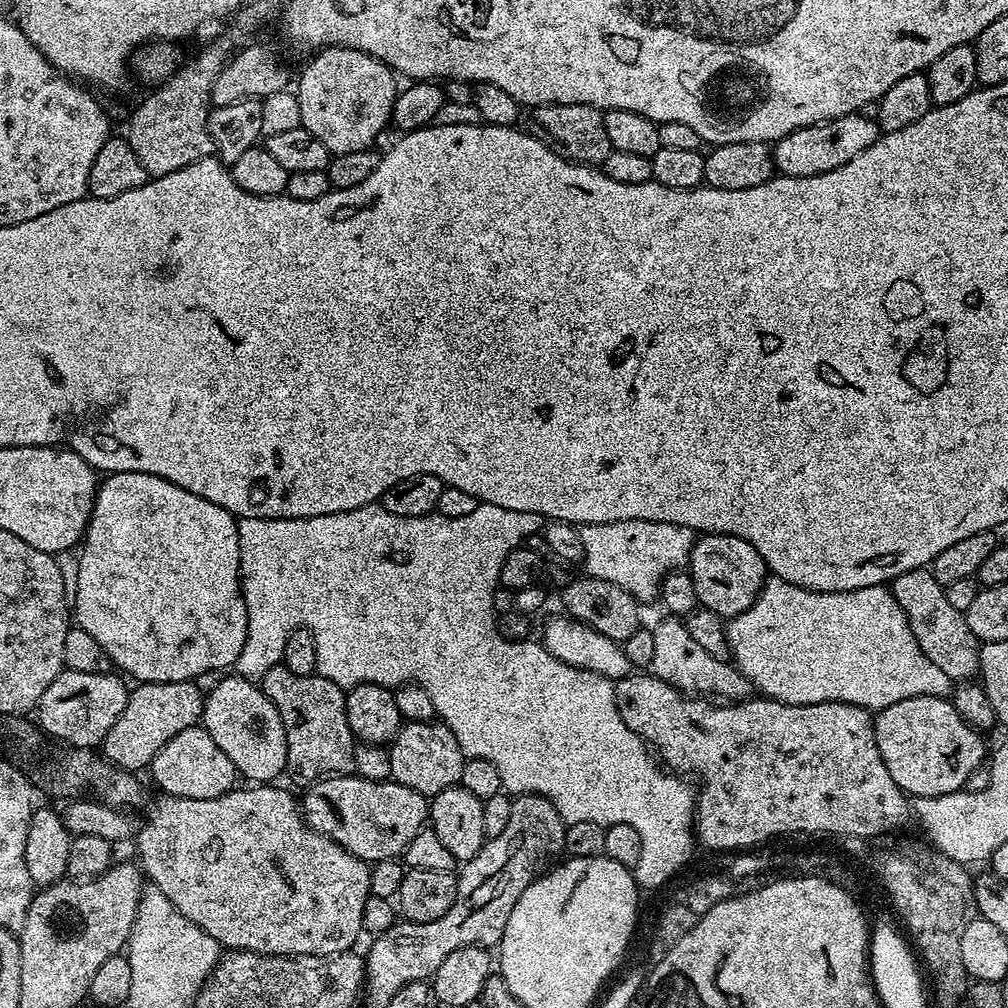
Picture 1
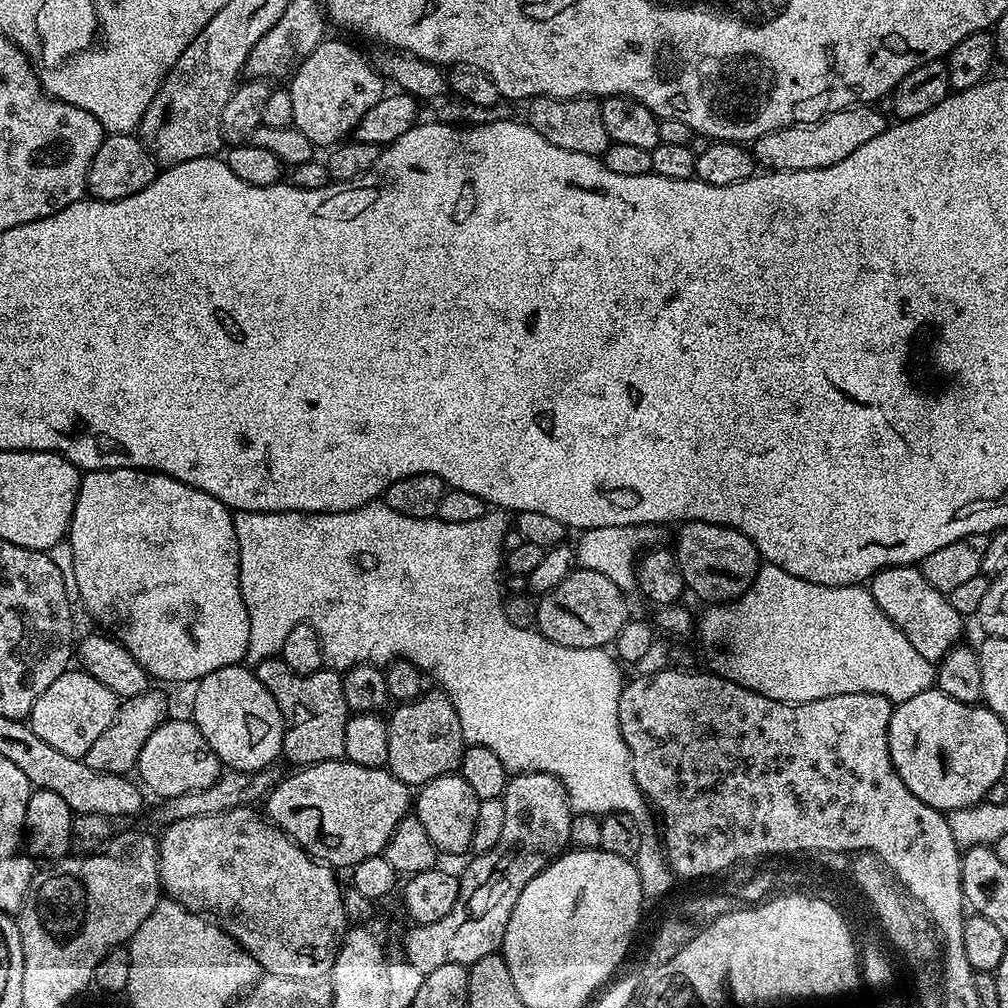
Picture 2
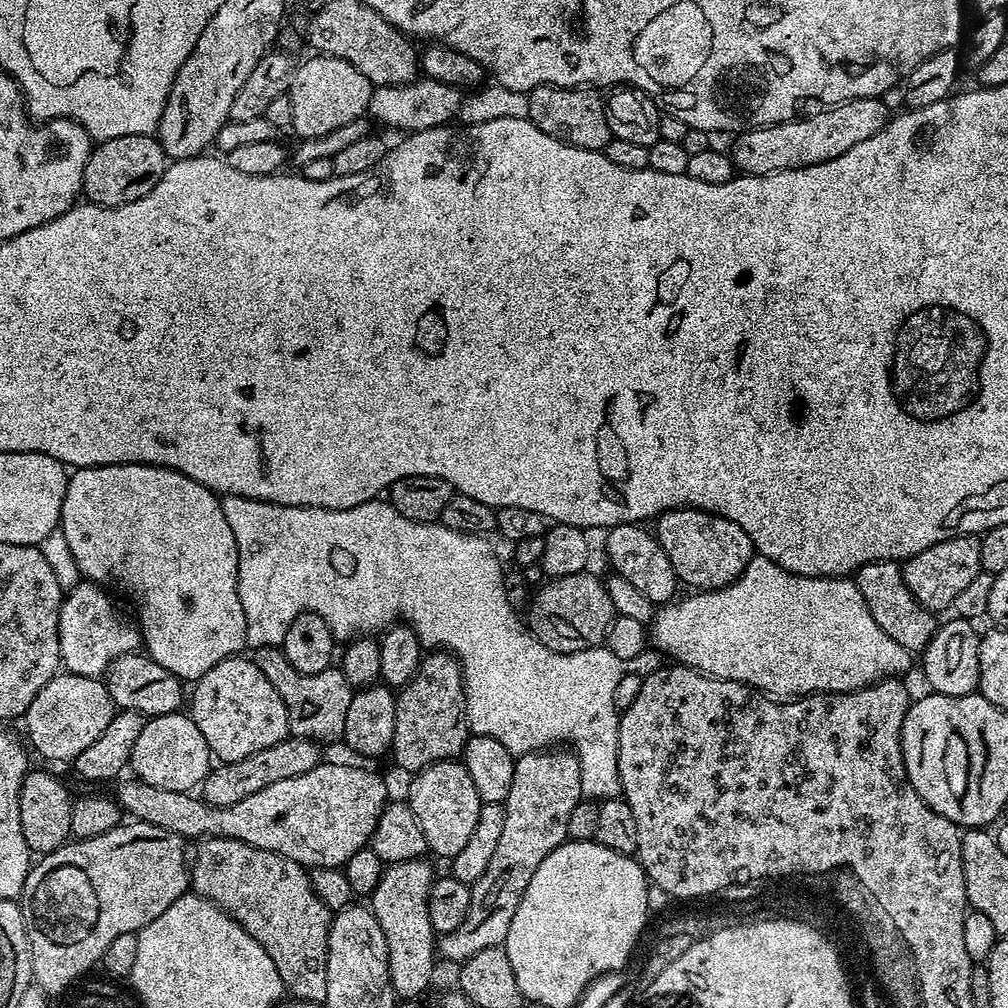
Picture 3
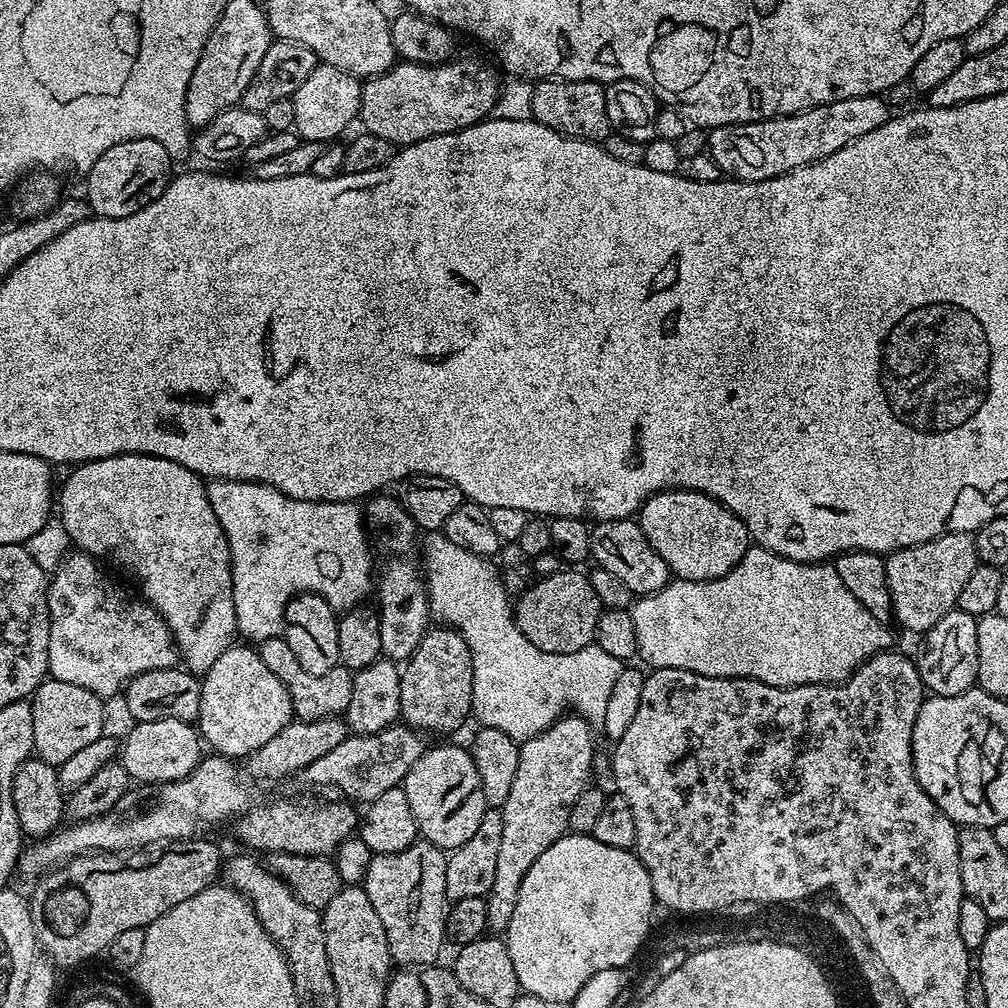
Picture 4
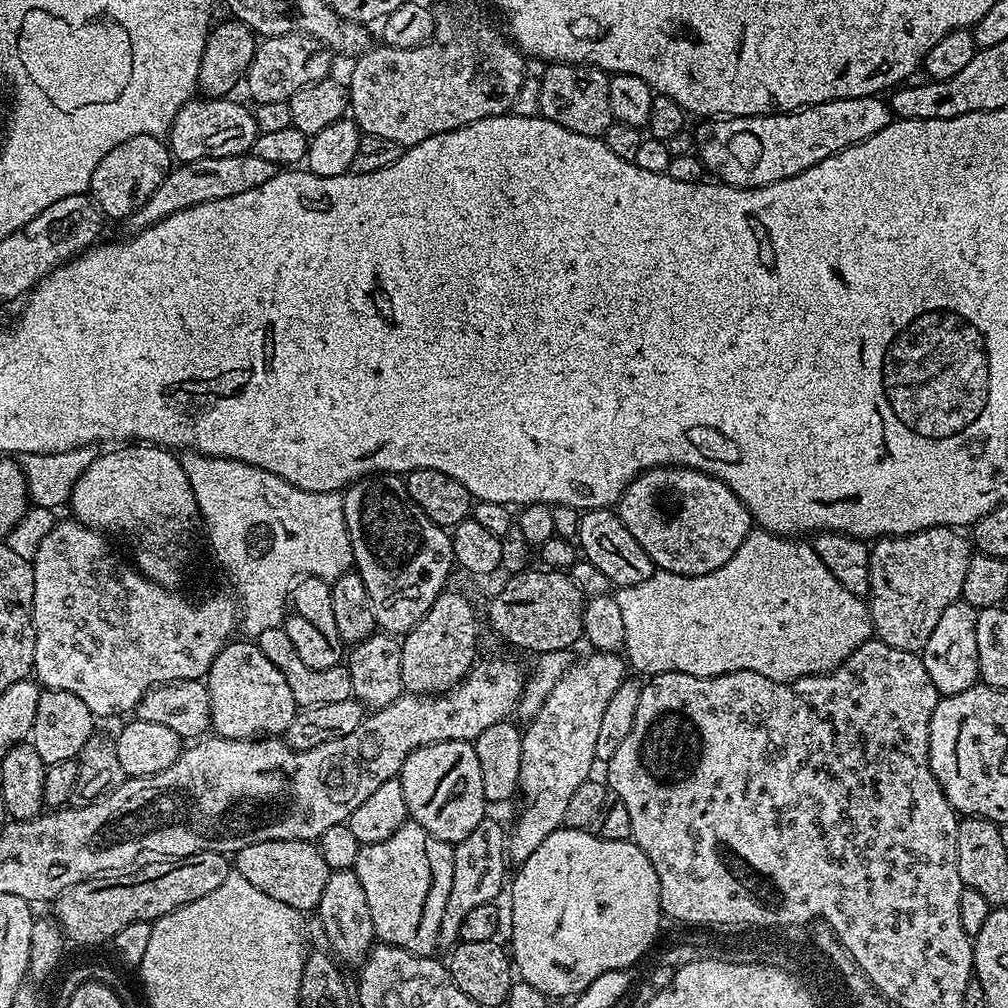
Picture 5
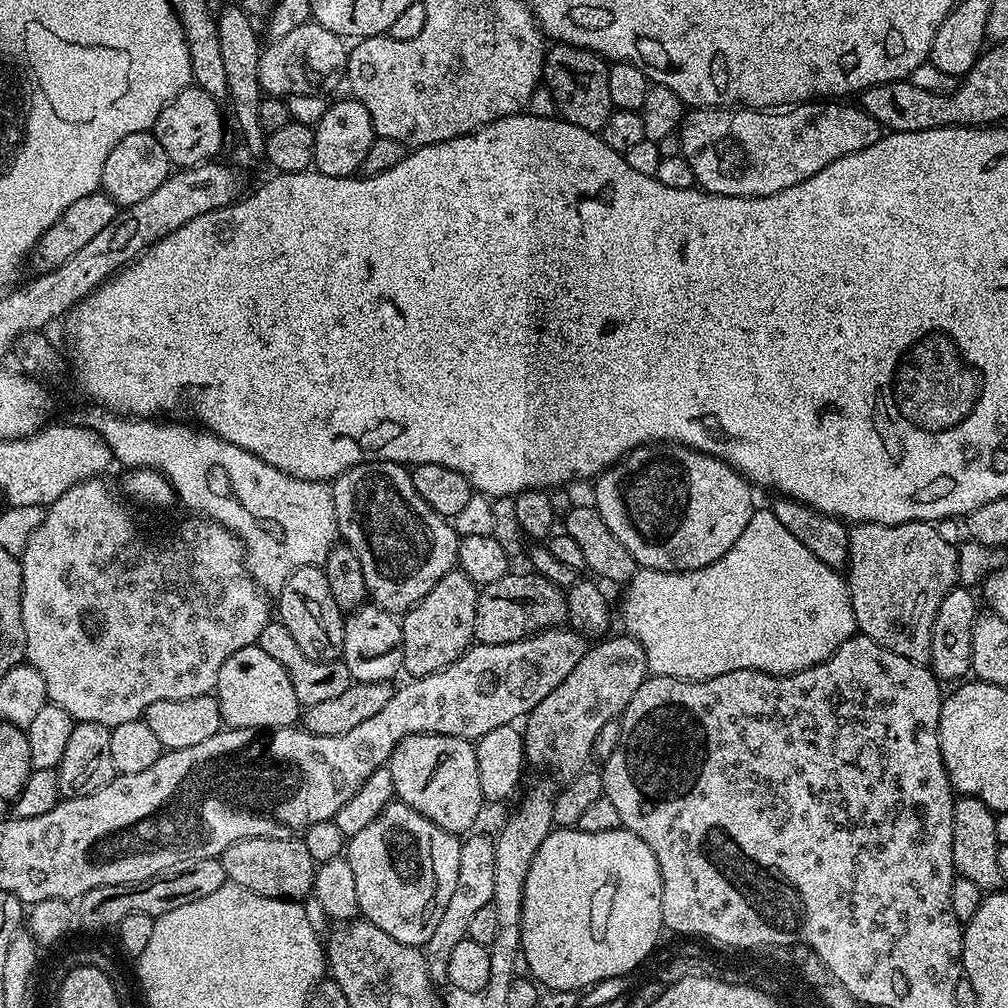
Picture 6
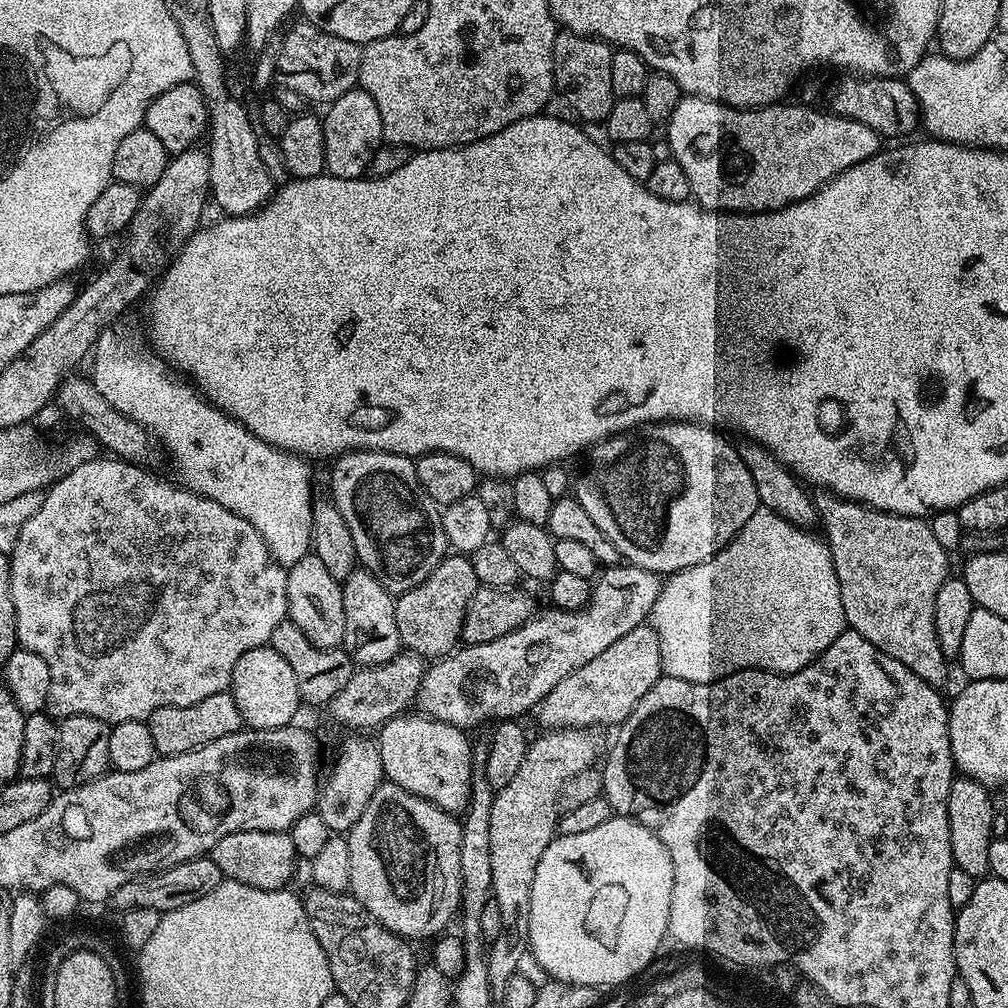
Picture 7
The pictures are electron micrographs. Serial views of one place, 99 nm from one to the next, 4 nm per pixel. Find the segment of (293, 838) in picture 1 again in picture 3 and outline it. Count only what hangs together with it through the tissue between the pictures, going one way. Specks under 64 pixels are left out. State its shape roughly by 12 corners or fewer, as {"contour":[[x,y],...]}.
{"contour":[[210,836],[190,888],[323,1005],[333,913],[304,865]]}

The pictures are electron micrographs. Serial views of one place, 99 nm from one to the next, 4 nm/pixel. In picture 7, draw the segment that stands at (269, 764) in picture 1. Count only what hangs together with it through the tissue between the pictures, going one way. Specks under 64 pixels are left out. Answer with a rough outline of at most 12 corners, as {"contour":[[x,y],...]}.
{"contour":[[271,646],[246,650],[231,694],[249,729],[286,728],[298,678]]}

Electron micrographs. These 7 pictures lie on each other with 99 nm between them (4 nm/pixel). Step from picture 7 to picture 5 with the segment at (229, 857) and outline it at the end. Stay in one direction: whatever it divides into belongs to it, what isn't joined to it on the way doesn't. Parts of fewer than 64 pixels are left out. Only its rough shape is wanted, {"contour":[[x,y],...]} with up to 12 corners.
{"contour":[[311,840],[254,842],[234,871],[274,902],[315,913],[329,869]]}

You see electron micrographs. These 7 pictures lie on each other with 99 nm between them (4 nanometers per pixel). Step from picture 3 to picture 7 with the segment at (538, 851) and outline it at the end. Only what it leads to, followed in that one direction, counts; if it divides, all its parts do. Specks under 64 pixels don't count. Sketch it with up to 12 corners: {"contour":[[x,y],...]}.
{"contour":[[651,623],[566,674],[545,729],[623,724],[662,675]]}

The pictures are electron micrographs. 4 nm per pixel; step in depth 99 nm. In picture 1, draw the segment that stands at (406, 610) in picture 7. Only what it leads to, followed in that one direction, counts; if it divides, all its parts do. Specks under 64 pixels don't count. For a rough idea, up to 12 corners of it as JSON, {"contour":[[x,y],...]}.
{"contour":[[436,720],[401,723],[391,779],[429,798],[457,787],[466,759]]}

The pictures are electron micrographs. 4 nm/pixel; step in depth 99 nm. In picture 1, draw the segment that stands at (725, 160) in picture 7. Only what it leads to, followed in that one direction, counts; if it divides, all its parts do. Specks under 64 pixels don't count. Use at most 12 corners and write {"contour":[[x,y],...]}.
{"contour":[[852,112],[775,141],[781,176],[846,166],[882,134]]}

